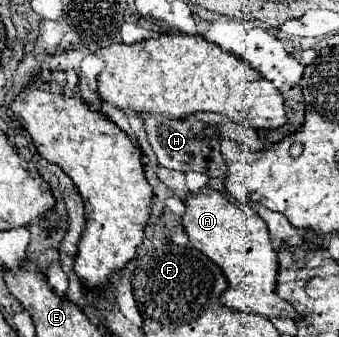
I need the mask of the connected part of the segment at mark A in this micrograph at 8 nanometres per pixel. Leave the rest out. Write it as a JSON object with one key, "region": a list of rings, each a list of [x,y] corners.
{"region":[[[202,187],[198,193],[190,193],[184,201],[186,213],[182,215],[182,225],[190,237],[190,243],[200,249],[206,257],[216,261],[228,279],[228,289],[222,295],[222,303],[250,313],[260,313],[264,317],[286,315],[298,319],[296,309],[274,291],[278,275],[278,259],[272,249],[266,223],[248,205],[230,203],[222,193],[212,187]]]}

